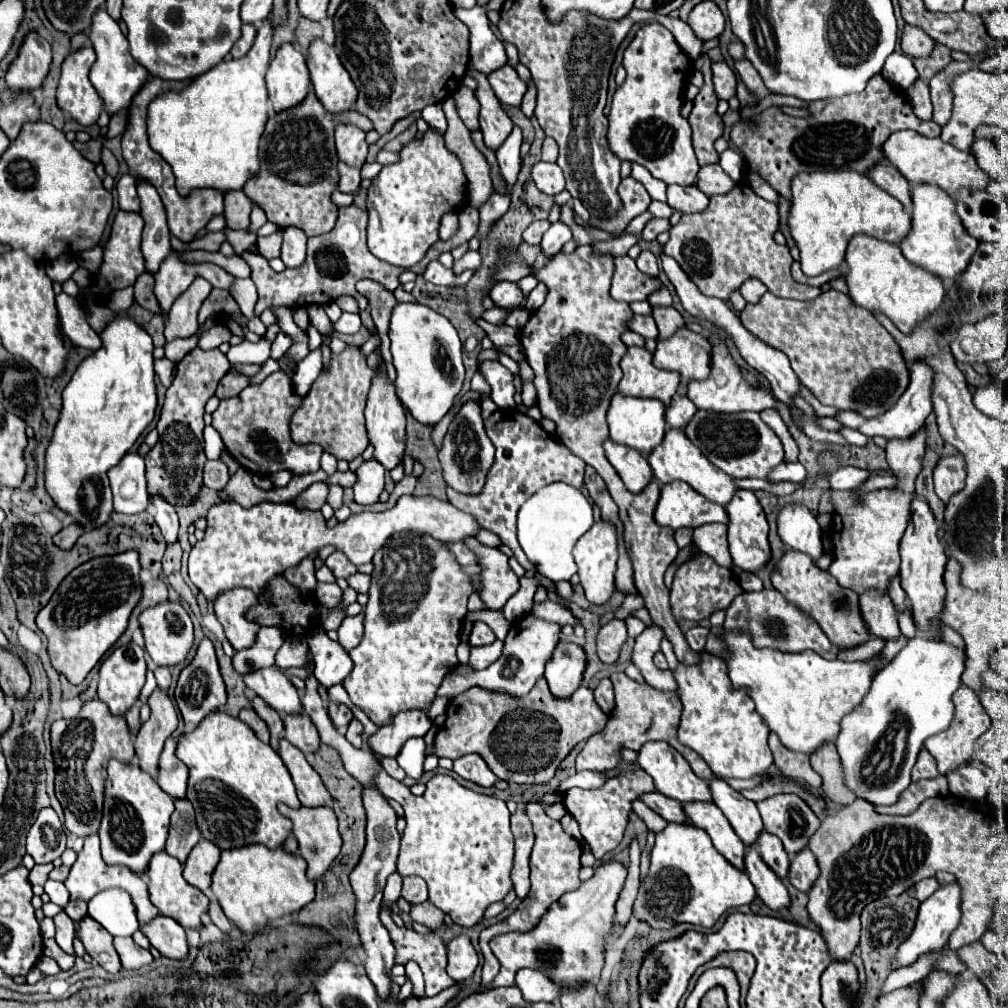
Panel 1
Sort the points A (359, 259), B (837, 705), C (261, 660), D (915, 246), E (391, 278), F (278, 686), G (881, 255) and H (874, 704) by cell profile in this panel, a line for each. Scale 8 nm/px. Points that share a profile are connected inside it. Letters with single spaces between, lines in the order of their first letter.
A E
B
C
D
F
G
H

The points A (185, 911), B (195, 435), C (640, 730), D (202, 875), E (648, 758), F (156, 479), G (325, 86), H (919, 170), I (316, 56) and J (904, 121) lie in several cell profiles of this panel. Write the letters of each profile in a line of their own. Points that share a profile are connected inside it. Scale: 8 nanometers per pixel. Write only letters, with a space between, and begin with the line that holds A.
A
B F
C
D
E
G I
H
J

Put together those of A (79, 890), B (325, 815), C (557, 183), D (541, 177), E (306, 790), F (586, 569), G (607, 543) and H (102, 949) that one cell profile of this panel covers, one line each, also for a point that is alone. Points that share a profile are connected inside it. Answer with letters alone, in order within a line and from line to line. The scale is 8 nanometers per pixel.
A
B
C D
E
F G
H

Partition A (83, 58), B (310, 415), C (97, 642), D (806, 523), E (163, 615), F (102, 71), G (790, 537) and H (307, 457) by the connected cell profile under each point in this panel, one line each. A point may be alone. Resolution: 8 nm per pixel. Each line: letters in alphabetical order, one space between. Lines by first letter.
A
B
C
D G
E
F
H

